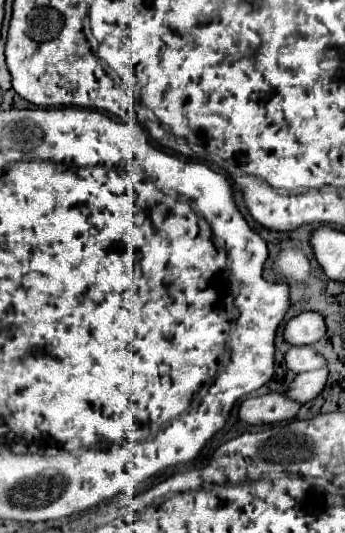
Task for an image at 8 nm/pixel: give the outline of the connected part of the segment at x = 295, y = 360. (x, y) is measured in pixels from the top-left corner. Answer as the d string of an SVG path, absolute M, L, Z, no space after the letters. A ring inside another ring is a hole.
M310 346L290 348L286 352L284 360L286 360L286 368L296 372L296 374L298 372L308 372L308 370L318 370L318 368L322 368L326 364L326 360L320 354L316 354Z

